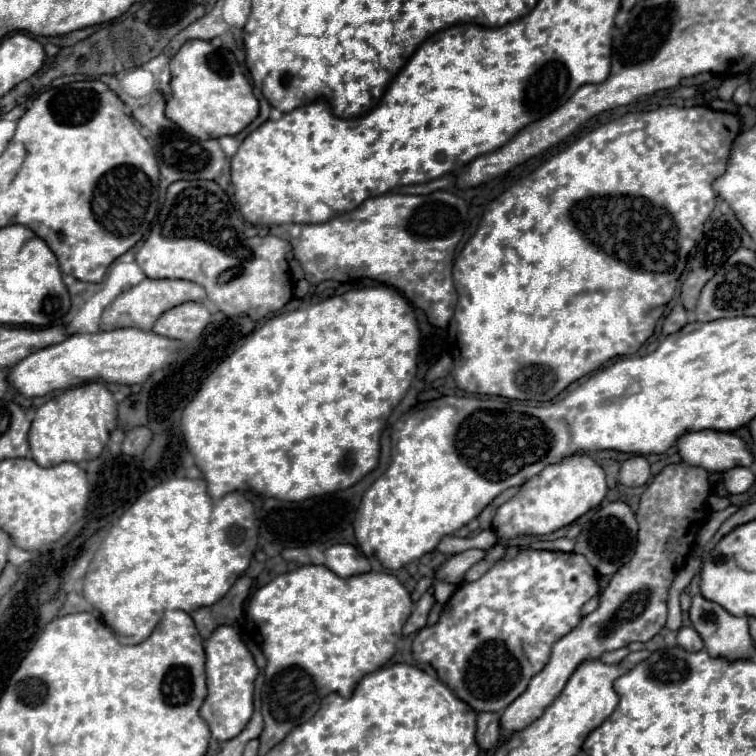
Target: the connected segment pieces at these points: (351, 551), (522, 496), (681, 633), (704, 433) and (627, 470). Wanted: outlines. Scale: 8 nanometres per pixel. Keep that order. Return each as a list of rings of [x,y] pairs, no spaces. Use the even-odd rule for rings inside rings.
[[[352,544],[330,546],[324,554],[326,554],[324,566],[328,566],[340,578],[348,578],[348,576],[354,576],[354,574],[370,572],[368,558],[364,554],[358,554],[358,550]]]
[[[572,454],[564,458],[564,462],[558,462],[556,466],[546,466],[538,476],[524,482],[520,486],[520,492],[496,510],[492,530],[500,540],[552,534],[572,524],[590,508],[598,506],[604,500],[606,492],[608,486],[602,466],[588,454]]]
[[[690,626],[690,628],[680,628],[678,630],[678,644],[684,648],[684,650],[704,650],[704,642],[700,638],[700,634],[696,634],[696,630]]]
[[[700,430],[688,432],[678,442],[682,462],[708,472],[726,472],[736,466],[752,466],[754,458],[746,444],[732,432]]]
[[[632,456],[628,458],[622,468],[620,468],[620,476],[618,480],[624,486],[644,486],[650,478],[650,464],[644,456]]]

